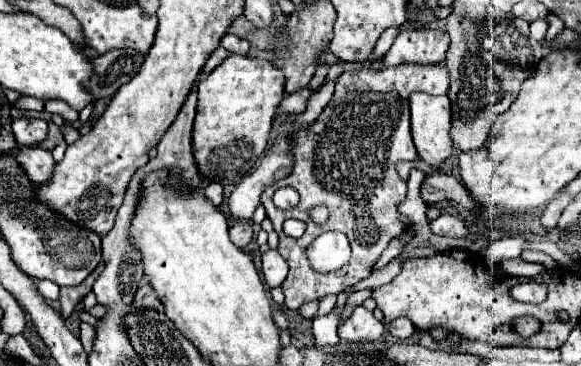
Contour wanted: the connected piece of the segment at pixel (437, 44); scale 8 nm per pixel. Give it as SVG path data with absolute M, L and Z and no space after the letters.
M417 29L401 31L383 59L385 67L417 63L417 65L437 65L445 61L449 49L449 35L441 29Z

